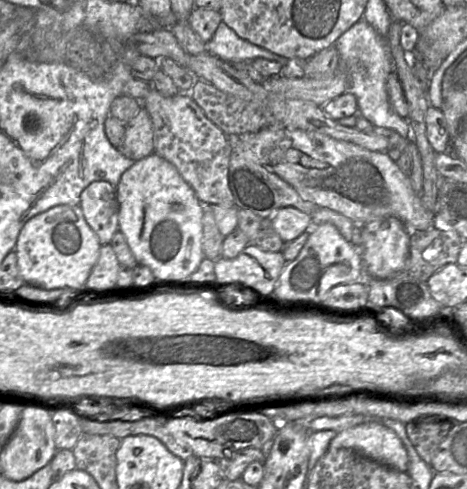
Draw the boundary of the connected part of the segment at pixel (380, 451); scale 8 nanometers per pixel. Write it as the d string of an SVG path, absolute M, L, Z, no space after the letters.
M380 421L362 423L338 432L327 451L351 449L384 466L407 472L407 451L394 431Z

